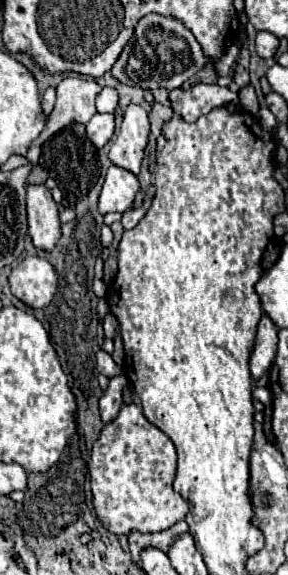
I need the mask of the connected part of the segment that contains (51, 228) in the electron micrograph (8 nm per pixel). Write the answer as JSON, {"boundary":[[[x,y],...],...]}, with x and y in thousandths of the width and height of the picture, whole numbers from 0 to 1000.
{"boundary":[[[156,322],[94,325],[94,391],[115,426],[142,437],[184,437],[212,412],[205,363]]]}

